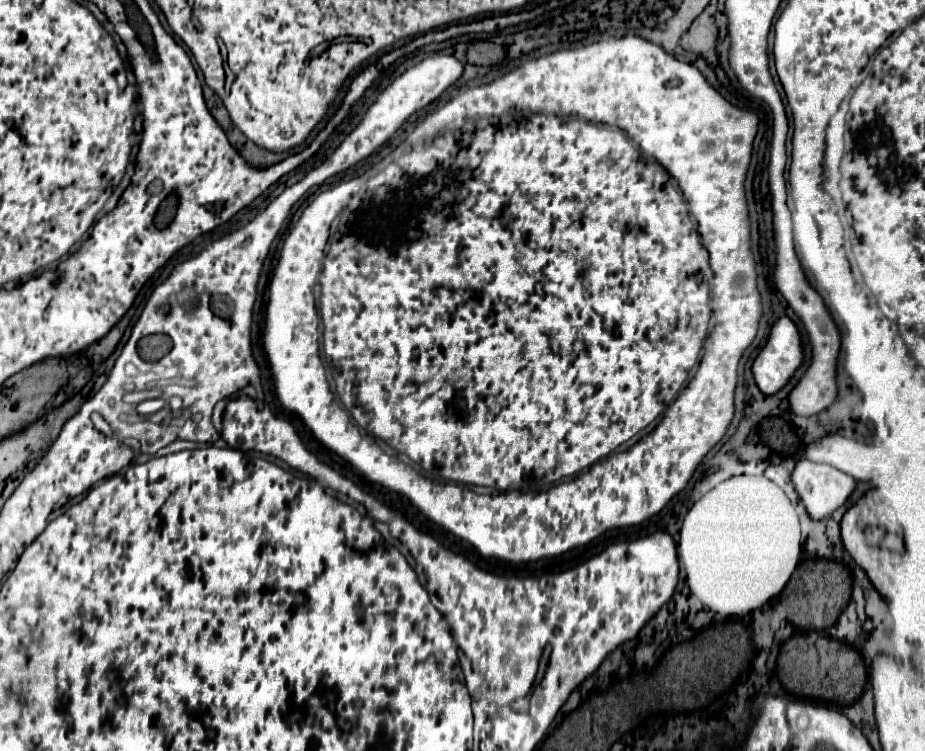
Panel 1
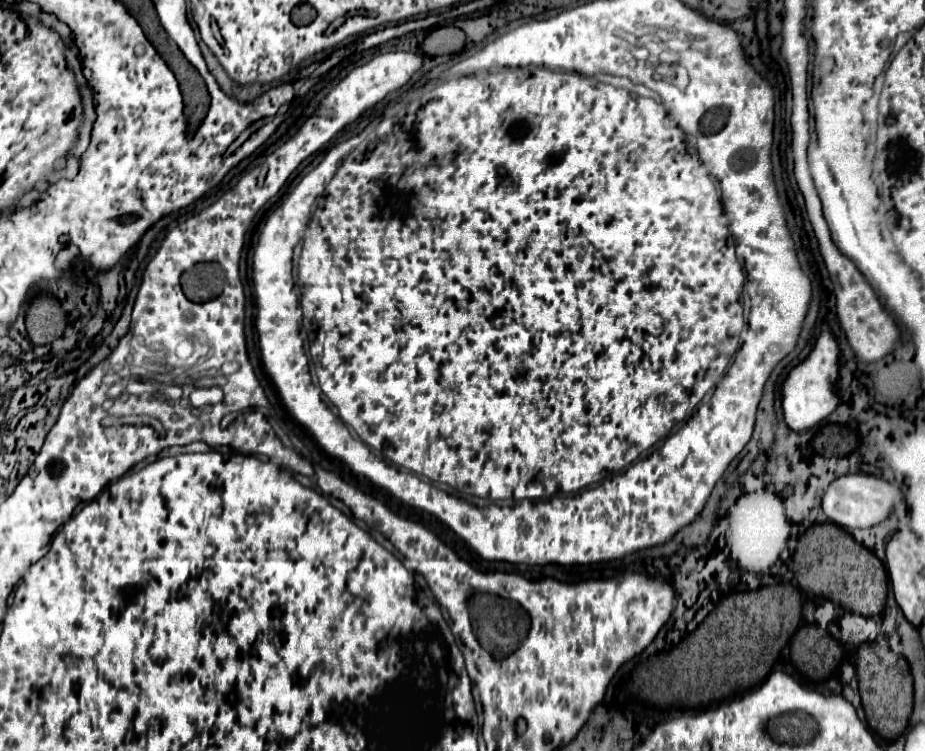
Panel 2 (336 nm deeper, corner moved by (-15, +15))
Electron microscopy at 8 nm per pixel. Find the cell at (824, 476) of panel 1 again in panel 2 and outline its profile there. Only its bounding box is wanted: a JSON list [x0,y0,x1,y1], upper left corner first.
[822,473,902,529]

